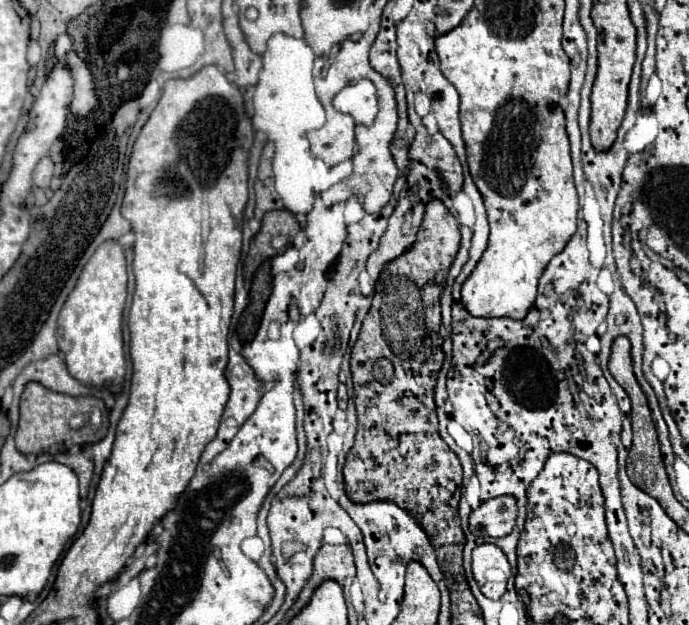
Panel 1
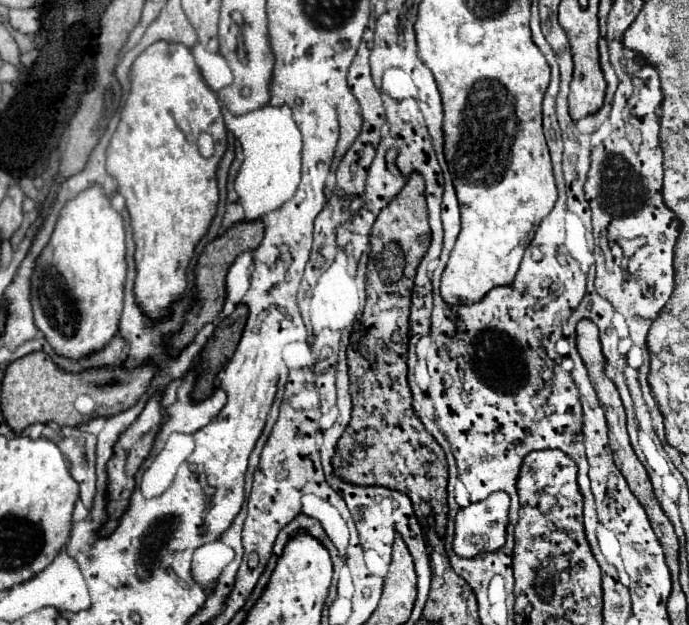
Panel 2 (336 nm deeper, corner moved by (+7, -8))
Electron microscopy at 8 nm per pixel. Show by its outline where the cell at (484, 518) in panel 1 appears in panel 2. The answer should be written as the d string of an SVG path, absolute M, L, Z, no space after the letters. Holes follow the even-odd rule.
M495 491L487 499L479 503L471 503L469 507L459 509L455 519L455 553L479 553L489 549L501 549L505 543L505 529L507 529L507 511L509 511L509 495L505 491Z

